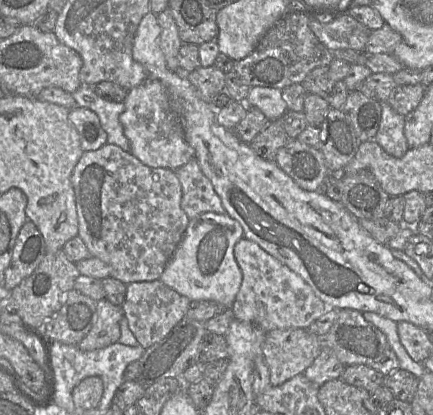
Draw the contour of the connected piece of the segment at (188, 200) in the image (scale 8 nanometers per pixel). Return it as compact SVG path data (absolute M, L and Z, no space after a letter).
M195 158L177 169L176 174L182 186L181 207L190 220L206 212L226 213L220 196Z

